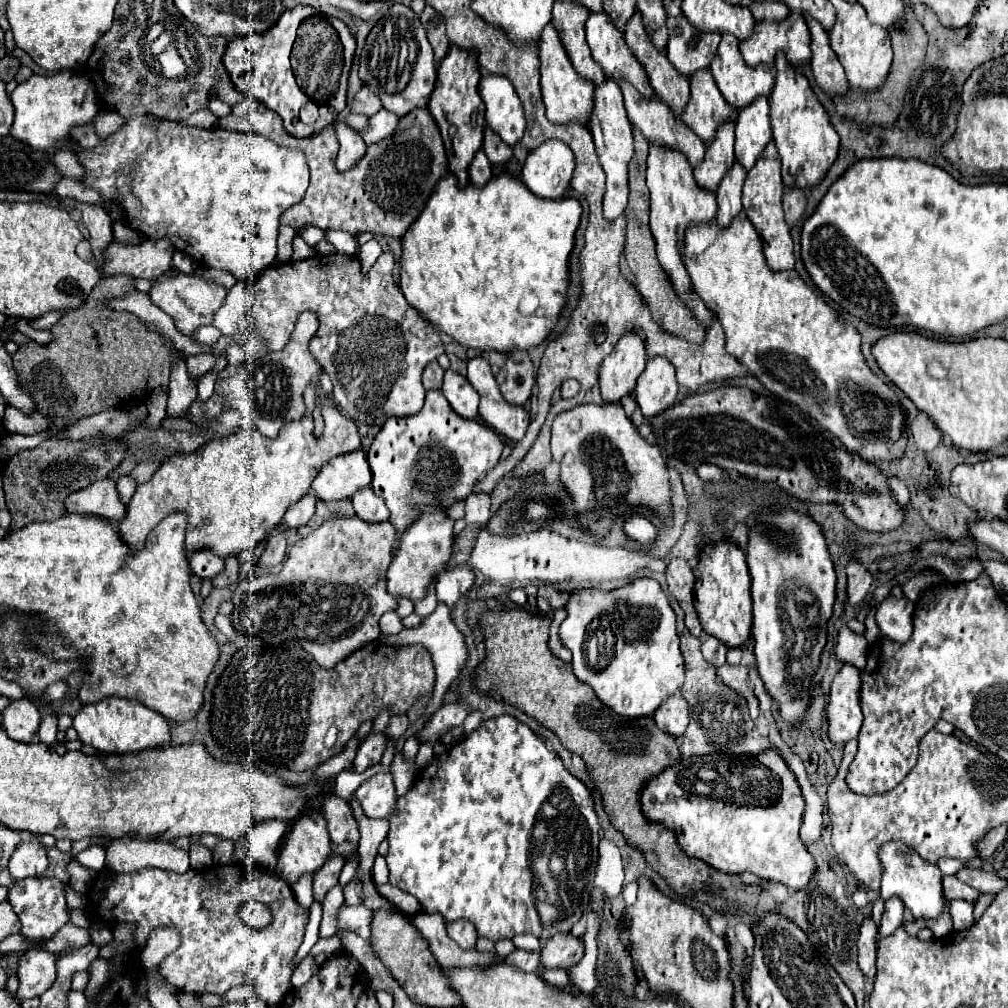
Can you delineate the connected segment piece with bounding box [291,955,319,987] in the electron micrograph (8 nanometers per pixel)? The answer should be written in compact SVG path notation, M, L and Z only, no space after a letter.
M307 955L307 957L301 961L301 965L297 967L297 971L293 973L293 977L291 977L291 985L293 985L293 987L301 987L301 985L305 985L317 971L319 971L319 965L315 963L315 959L313 959L311 955Z

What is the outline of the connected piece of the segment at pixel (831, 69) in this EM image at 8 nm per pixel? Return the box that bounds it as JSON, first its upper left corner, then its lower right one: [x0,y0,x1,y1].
[807,19,847,93]

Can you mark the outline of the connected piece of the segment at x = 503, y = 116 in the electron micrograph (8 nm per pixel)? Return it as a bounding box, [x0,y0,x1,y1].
[479,75,525,145]

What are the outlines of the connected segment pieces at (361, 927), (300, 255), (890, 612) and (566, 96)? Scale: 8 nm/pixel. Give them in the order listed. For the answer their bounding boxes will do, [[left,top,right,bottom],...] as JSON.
[[339,905,373,939],[291,235,315,261],[875,597,915,643],[539,23,593,123]]

